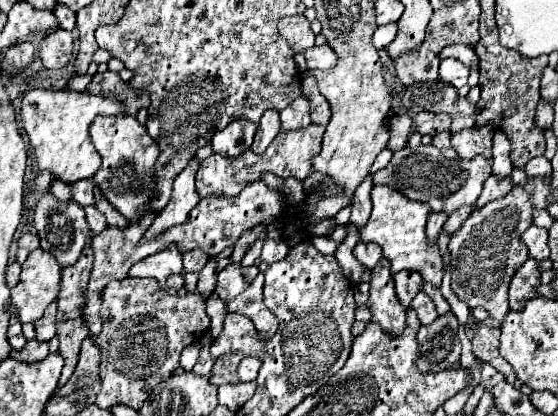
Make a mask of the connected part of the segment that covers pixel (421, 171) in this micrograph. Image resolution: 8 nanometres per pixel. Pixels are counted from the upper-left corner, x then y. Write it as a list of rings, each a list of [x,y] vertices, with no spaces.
[[[418,146],[418,148],[402,148],[394,152],[390,164],[376,172],[372,176],[372,184],[386,184],[398,192],[402,192],[406,198],[430,198],[428,206],[432,212],[444,210],[446,214],[452,214],[460,206],[474,206],[480,192],[482,184],[486,178],[492,174],[492,160],[486,156],[478,156],[472,160],[450,160],[440,154],[438,148],[434,146]]]

